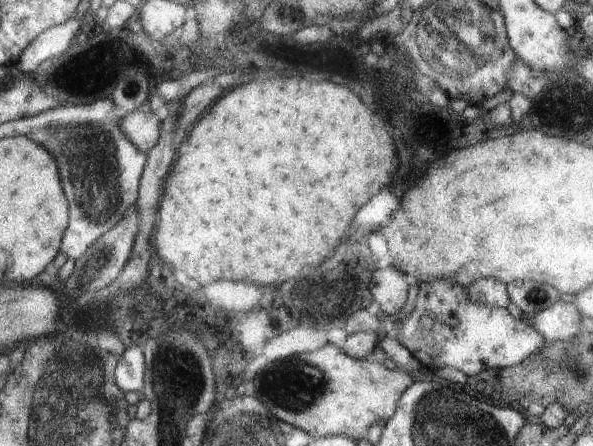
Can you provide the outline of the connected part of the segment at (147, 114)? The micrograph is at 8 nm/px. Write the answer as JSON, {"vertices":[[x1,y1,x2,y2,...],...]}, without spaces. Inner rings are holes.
{"vertices":[[145,108,131,113,125,112,121,130,140,152,146,153,160,142,162,123,163,120,154,112]]}

